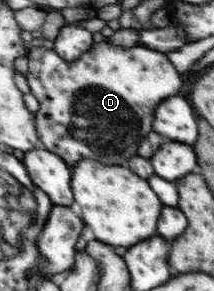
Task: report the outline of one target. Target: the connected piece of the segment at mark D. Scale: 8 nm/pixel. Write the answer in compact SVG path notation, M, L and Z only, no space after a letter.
M109 39L96 43L91 51L77 61L61 57L56 48L32 46L27 55L29 69L26 77L32 93L41 103L36 113L40 136L48 151L63 155L72 168L83 159L99 159L109 165L127 165L131 157L137 155L139 143L149 131L153 131L153 113L163 99L179 93L183 81L175 71L173 63L167 59L165 52L137 45L124 48L113 45Z

